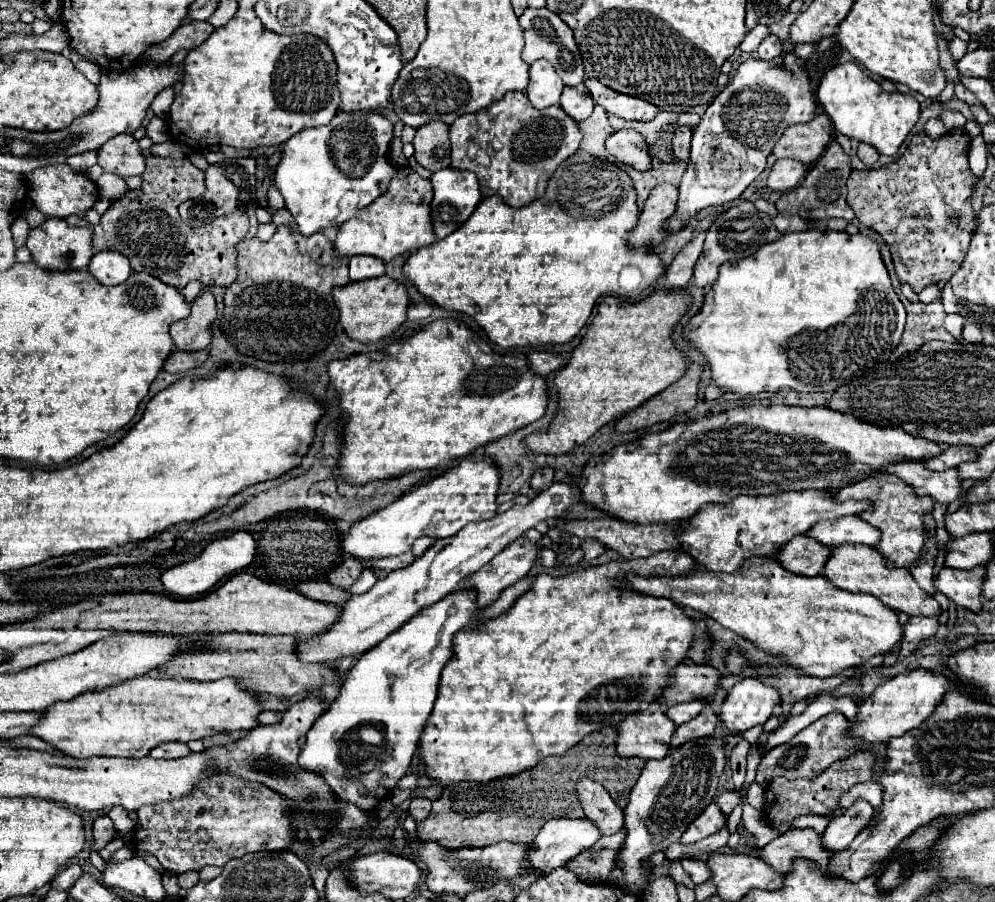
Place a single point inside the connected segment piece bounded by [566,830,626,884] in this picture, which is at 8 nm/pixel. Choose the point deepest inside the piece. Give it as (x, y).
(594, 865)

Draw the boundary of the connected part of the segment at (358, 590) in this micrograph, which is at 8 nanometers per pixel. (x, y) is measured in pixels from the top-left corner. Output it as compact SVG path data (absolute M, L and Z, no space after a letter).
M362 570L362 574L358 576L358 580L348 588L348 592L352 594L352 596L356 596L356 594L364 594L366 590L370 590L372 586L376 584L376 576L374 576L374 572L372 570Z

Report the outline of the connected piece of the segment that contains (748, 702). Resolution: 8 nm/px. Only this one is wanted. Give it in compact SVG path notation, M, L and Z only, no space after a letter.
M756 678L740 680L724 698L720 710L724 738L744 734L754 726L762 726L778 704L780 696L774 688L762 684Z

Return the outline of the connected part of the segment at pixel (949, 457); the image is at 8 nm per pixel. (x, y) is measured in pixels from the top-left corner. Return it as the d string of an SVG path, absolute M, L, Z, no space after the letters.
M946 446L936 458L930 458L930 460L924 460L924 466L930 468L930 470L936 470L936 472L942 472L946 468L956 468L958 464L962 462L968 462L968 460L976 460L976 452L970 448L970 446Z

